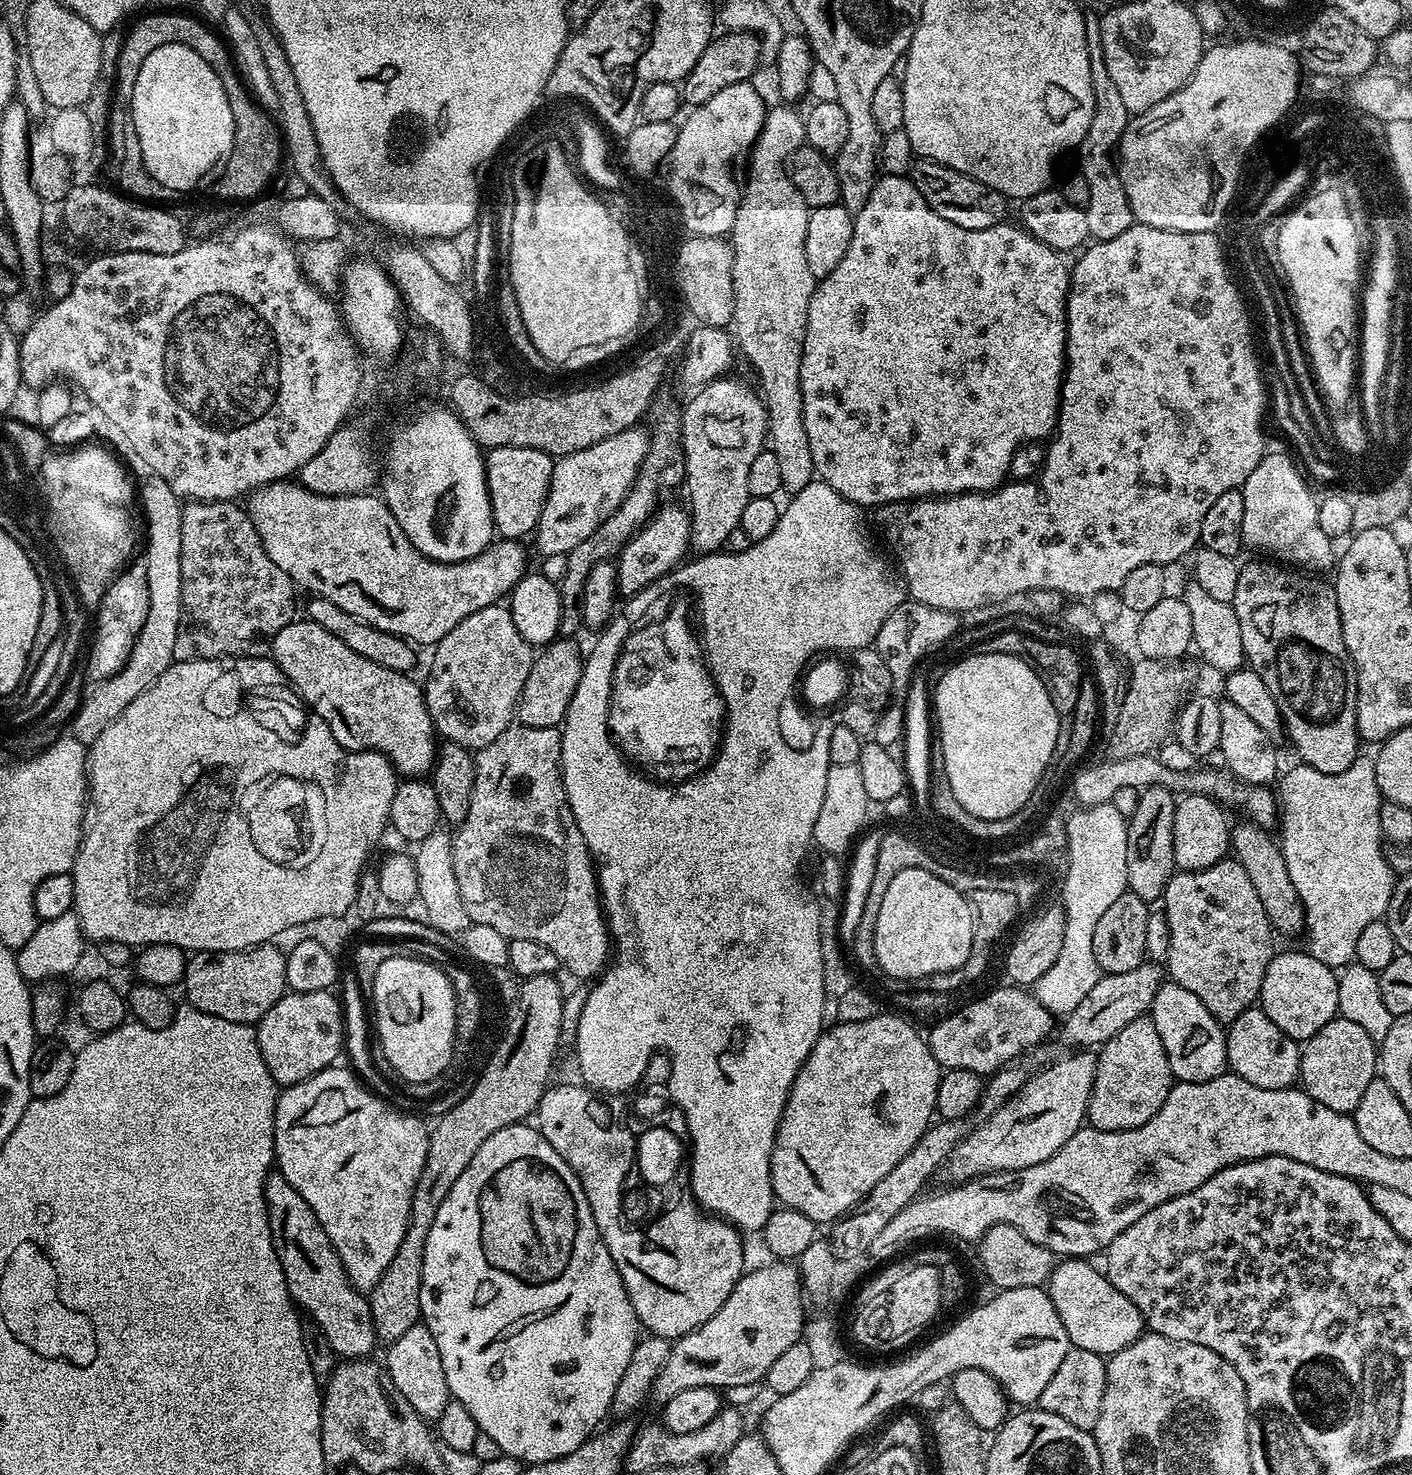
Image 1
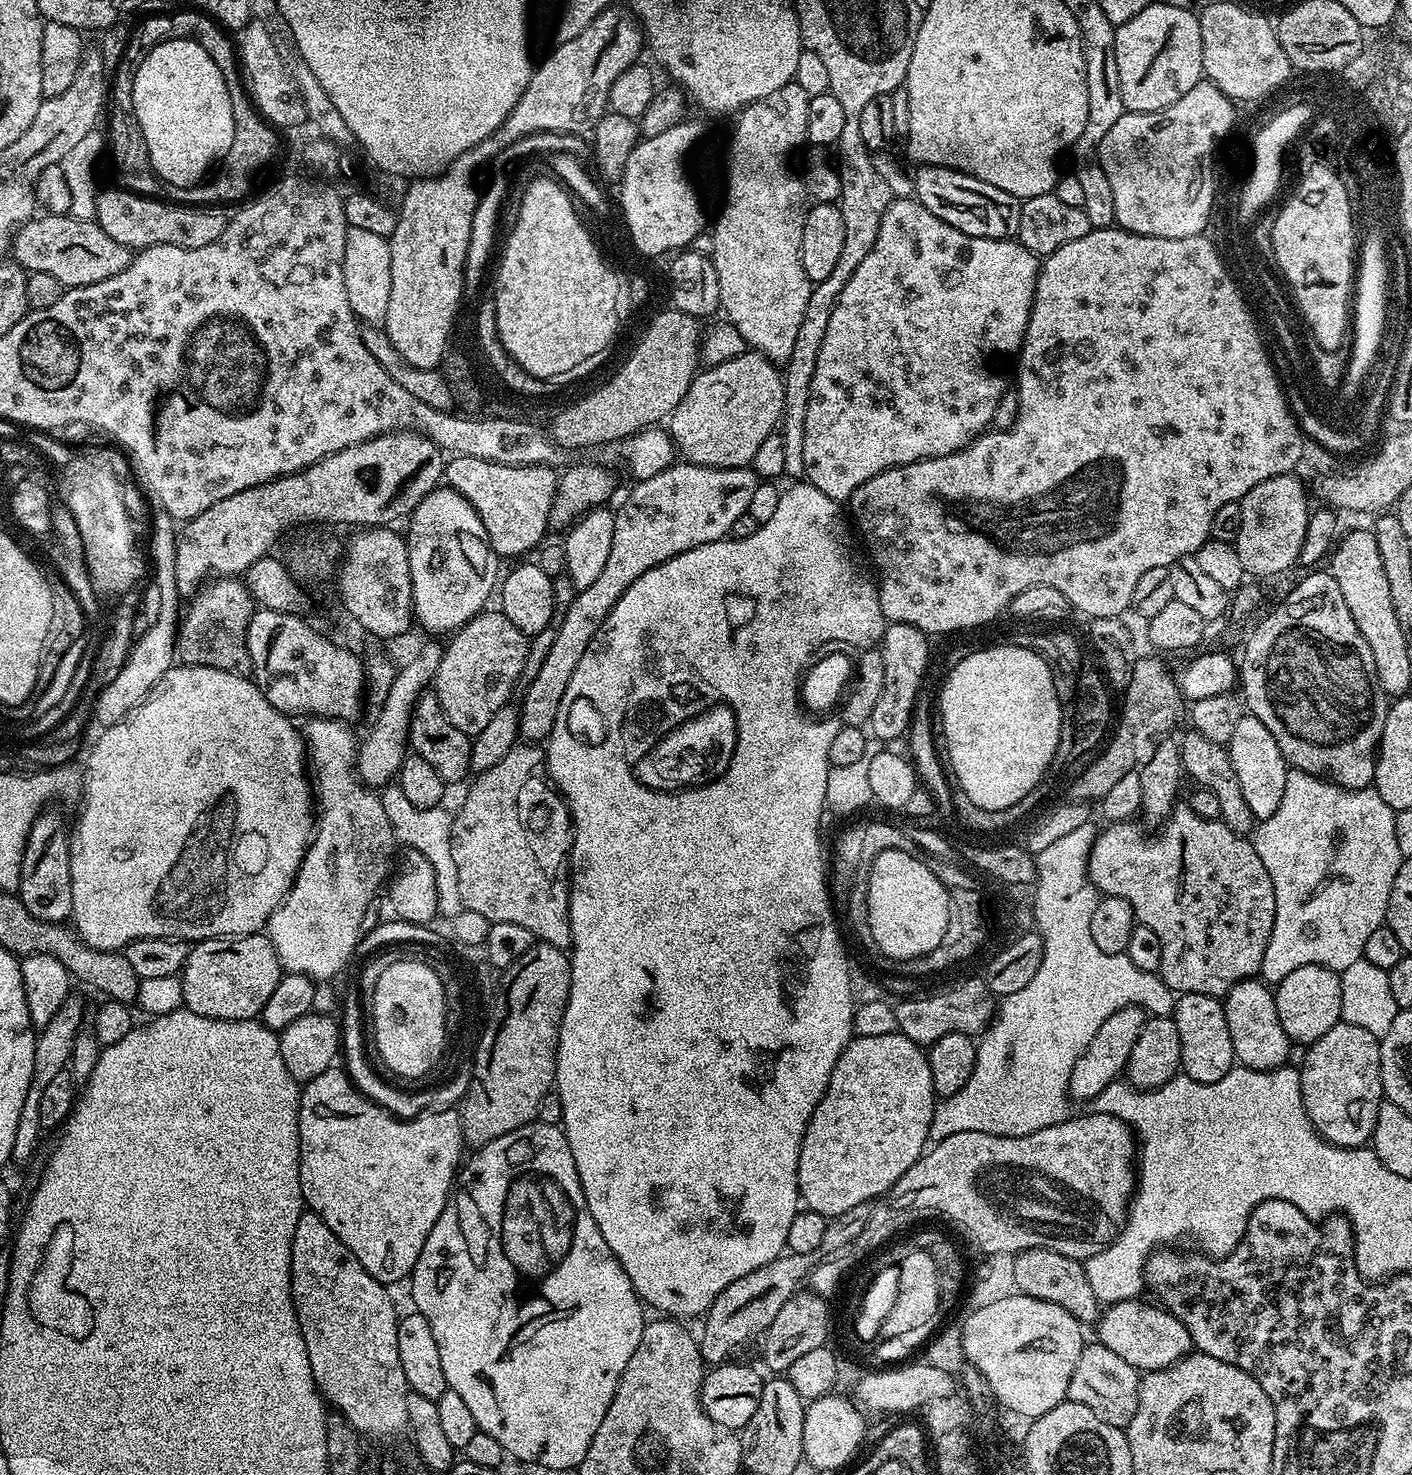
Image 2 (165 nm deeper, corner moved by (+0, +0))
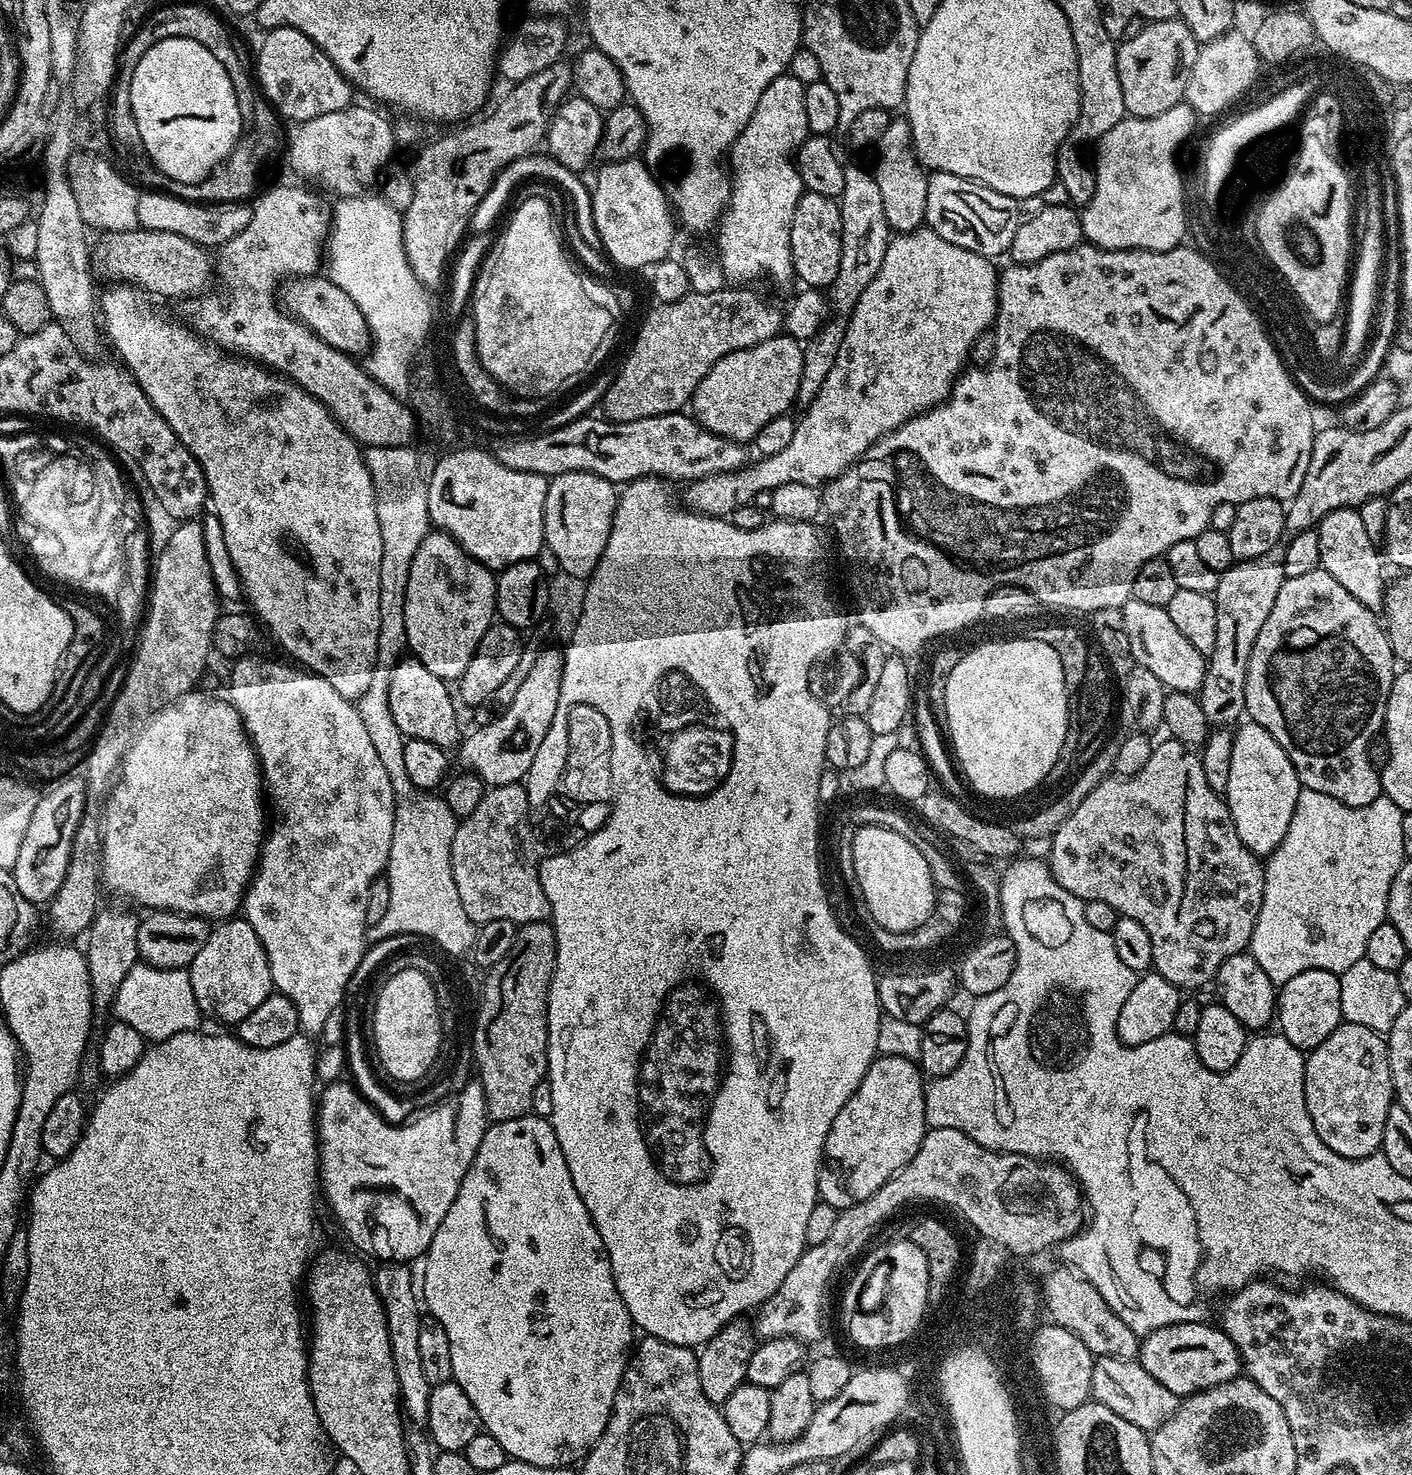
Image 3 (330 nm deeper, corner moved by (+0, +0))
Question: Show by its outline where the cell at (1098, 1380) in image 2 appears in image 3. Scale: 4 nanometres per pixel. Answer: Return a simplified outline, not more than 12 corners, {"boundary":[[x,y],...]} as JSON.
{"boundary":[[1099,1357],[1091,1399],[1149,1434],[1178,1397],[1136,1360]]}

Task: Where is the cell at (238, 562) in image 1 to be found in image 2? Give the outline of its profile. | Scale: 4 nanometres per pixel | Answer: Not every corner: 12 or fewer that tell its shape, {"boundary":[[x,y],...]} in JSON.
{"boundary":[[243,579],[196,591],[180,664],[240,672],[258,605]]}

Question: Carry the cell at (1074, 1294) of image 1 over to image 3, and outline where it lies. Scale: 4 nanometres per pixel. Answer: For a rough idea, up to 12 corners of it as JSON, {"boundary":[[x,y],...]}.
{"boundary":[[1182,1322],[1140,1340],[1138,1363],[1178,1398],[1241,1375],[1223,1328]]}

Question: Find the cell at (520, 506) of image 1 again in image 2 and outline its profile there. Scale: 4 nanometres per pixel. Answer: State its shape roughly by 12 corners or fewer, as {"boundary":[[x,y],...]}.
{"boundary":[[453,455],[442,480],[497,557],[549,529],[558,472]]}

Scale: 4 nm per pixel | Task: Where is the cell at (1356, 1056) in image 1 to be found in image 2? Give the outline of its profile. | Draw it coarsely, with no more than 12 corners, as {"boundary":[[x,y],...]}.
{"boundary":[[1330,1026],[1307,1045],[1300,1089],[1338,1148],[1371,1141],[1385,1099],[1380,1040]]}

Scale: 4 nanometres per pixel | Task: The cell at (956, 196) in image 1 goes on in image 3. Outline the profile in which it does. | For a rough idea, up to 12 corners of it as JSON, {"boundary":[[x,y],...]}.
{"boundary":[[949,172],[927,179],[927,227],[981,256],[1011,249],[1013,196]]}

